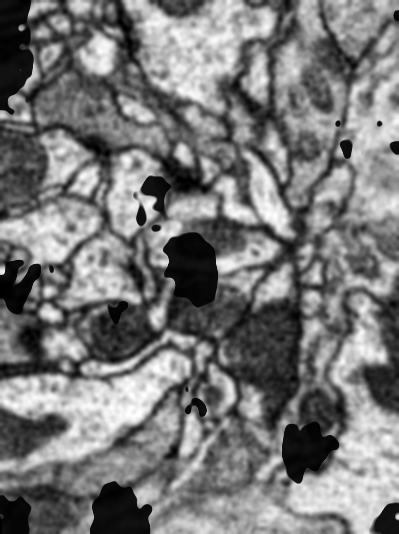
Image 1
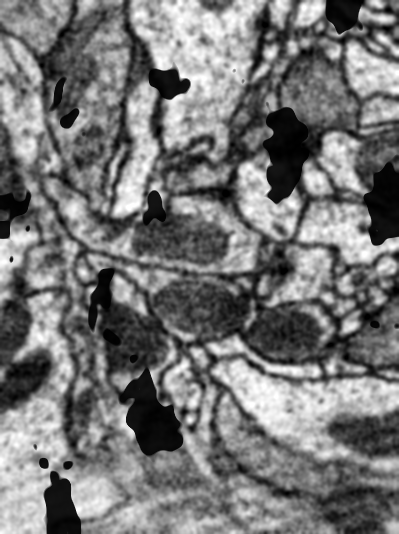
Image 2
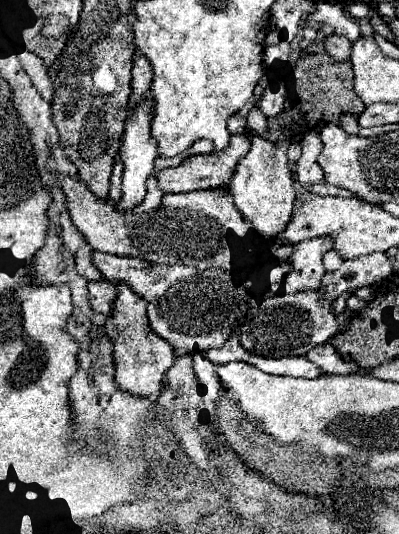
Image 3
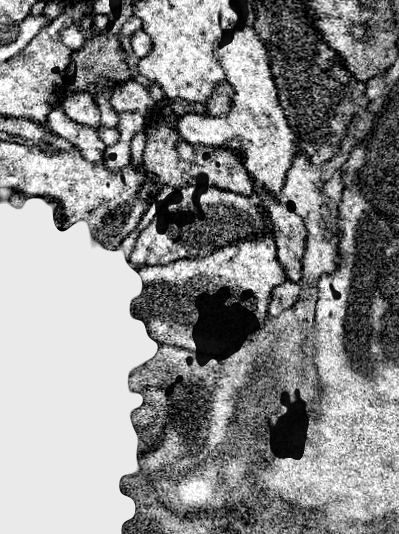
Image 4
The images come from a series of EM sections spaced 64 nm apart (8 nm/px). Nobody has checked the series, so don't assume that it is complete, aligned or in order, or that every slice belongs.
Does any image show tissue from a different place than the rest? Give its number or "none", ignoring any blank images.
none

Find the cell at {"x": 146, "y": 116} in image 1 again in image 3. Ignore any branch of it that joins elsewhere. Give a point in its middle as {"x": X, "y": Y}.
{"x": 271, "y": 103}

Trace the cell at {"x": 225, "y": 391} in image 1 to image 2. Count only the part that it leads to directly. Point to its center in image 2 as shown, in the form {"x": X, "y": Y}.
{"x": 179, "y": 384}

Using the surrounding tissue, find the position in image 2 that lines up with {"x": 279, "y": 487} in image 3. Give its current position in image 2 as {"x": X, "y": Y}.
{"x": 275, "y": 487}

